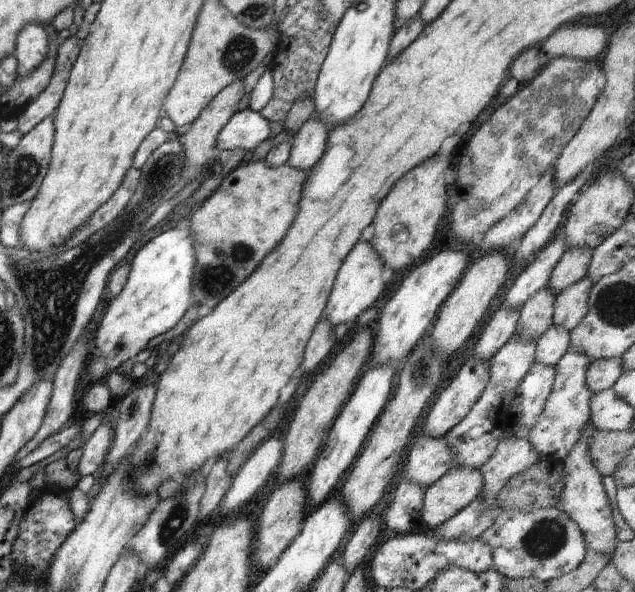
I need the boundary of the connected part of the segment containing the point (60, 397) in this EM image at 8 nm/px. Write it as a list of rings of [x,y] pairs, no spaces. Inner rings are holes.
[[[76,342],[72,346],[72,350],[66,354],[66,358],[62,360],[62,364],[56,370],[52,384],[52,396],[50,396],[50,404],[46,408],[46,416],[42,421],[42,426],[38,432],[28,441],[24,448],[18,450],[16,458],[17,462],[22,460],[24,456],[28,456],[32,450],[38,448],[38,445],[48,438],[51,434],[58,433],[58,430],[68,422],[68,419],[74,412],[75,397],[74,392],[77,389],[77,383],[80,377],[80,370],[87,357],[87,342]]]

